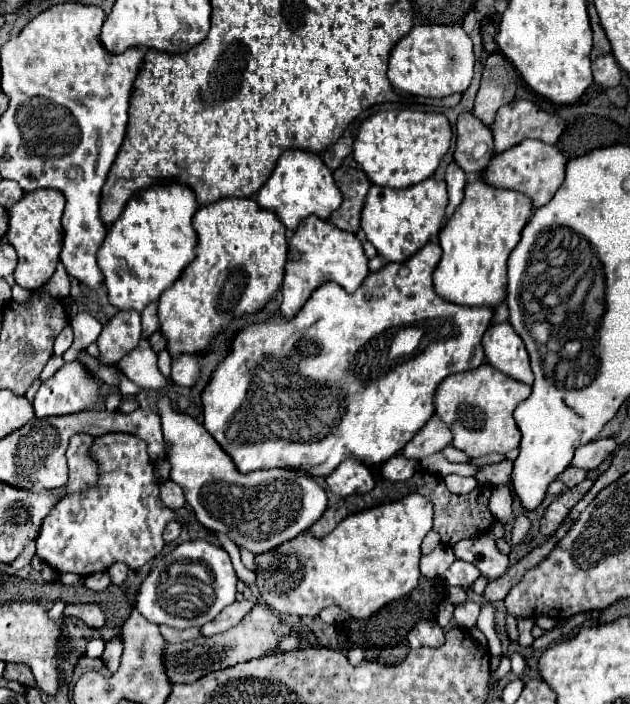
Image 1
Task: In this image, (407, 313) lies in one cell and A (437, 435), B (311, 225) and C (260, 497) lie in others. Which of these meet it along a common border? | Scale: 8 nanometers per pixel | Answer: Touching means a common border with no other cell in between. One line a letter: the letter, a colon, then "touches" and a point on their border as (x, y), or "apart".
A: touches (415, 433)
B: touches (320, 286)
C: touches (255, 469)

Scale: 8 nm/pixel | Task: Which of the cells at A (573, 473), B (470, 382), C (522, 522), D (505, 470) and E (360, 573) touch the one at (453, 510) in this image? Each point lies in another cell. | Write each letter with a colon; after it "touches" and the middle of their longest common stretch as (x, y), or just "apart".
A: apart
B: apart
C: apart
D: touches (486, 484)
E: touches (426, 497)

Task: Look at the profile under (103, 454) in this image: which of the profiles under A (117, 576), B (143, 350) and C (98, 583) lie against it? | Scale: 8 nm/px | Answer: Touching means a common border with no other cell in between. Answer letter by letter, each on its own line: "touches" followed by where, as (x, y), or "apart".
A: touches (117, 563)
B: apart
C: touches (96, 572)

